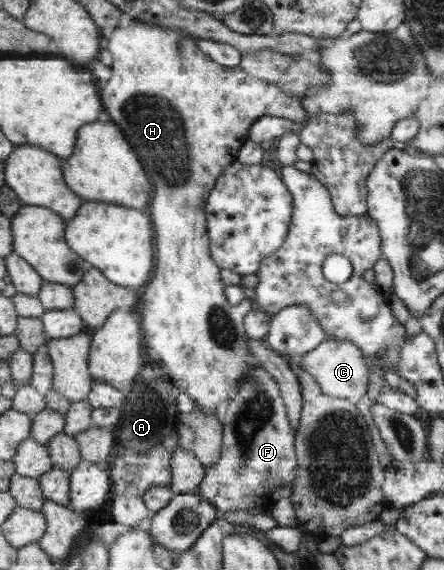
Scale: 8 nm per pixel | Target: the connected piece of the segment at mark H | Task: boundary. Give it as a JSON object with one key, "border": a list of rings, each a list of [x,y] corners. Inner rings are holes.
{"border":[[[133,22],[133,24],[123,27],[115,27],[108,31],[108,47],[107,51],[111,52],[113,63],[112,76],[109,83],[105,85],[99,93],[101,93],[101,101],[105,111],[109,113],[111,121],[115,121],[115,125],[121,129],[121,133],[125,135],[125,139],[129,141],[129,145],[139,151],[137,157],[141,159],[141,163],[145,165],[145,173],[151,179],[153,185],[153,199],[151,199],[151,224],[154,228],[154,251],[155,263],[151,279],[149,283],[143,287],[143,305],[141,305],[141,320],[142,333],[144,335],[142,341],[144,346],[154,350],[159,355],[160,363],[167,367],[167,373],[170,375],[172,382],[183,393],[190,395],[194,401],[194,405],[198,405],[204,413],[214,413],[219,411],[227,404],[229,399],[233,399],[240,388],[242,377],[254,367],[252,360],[249,359],[249,346],[247,343],[248,335],[244,328],[244,317],[251,310],[254,302],[251,293],[246,292],[247,296],[239,305],[231,305],[225,297],[225,286],[220,277],[221,268],[213,262],[209,253],[209,237],[206,229],[205,204],[209,197],[210,191],[213,189],[217,178],[225,171],[225,168],[233,161],[238,159],[238,153],[243,144],[247,141],[249,128],[263,116],[280,117],[290,119],[294,122],[300,122],[307,119],[305,110],[300,104],[300,101],[289,92],[283,91],[275,84],[266,82],[265,80],[253,77],[246,71],[237,67],[225,67],[213,61],[208,55],[205,55],[195,43],[196,38],[189,36],[187,33],[182,33],[177,29],[159,26],[151,22]]]}

